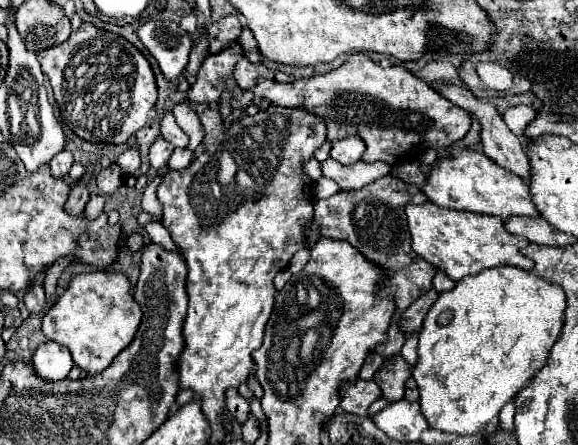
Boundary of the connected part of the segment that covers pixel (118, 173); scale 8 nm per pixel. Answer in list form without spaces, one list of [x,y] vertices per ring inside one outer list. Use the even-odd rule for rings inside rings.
[[[112,164],[110,168],[100,170],[100,172],[96,174],[96,184],[98,184],[98,188],[100,188],[102,192],[112,194],[112,192],[116,192],[116,190],[124,184],[124,178],[126,178],[126,174],[120,170],[120,166]]]

